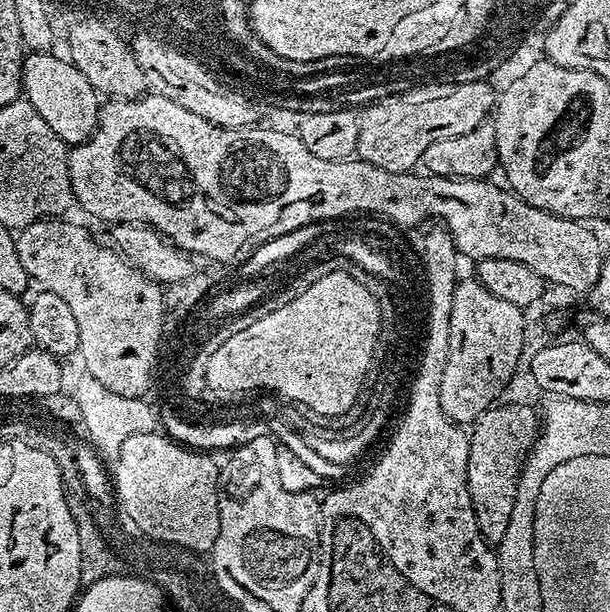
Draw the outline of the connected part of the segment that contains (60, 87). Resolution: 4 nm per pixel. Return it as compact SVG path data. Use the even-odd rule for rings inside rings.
M31 52L23 59L23 89L22 97L41 116L53 132L67 143L68 147L77 146L80 142L86 140L95 131L99 125L99 111L101 109L101 95L89 84L85 76L66 57L58 58L55 52Z

